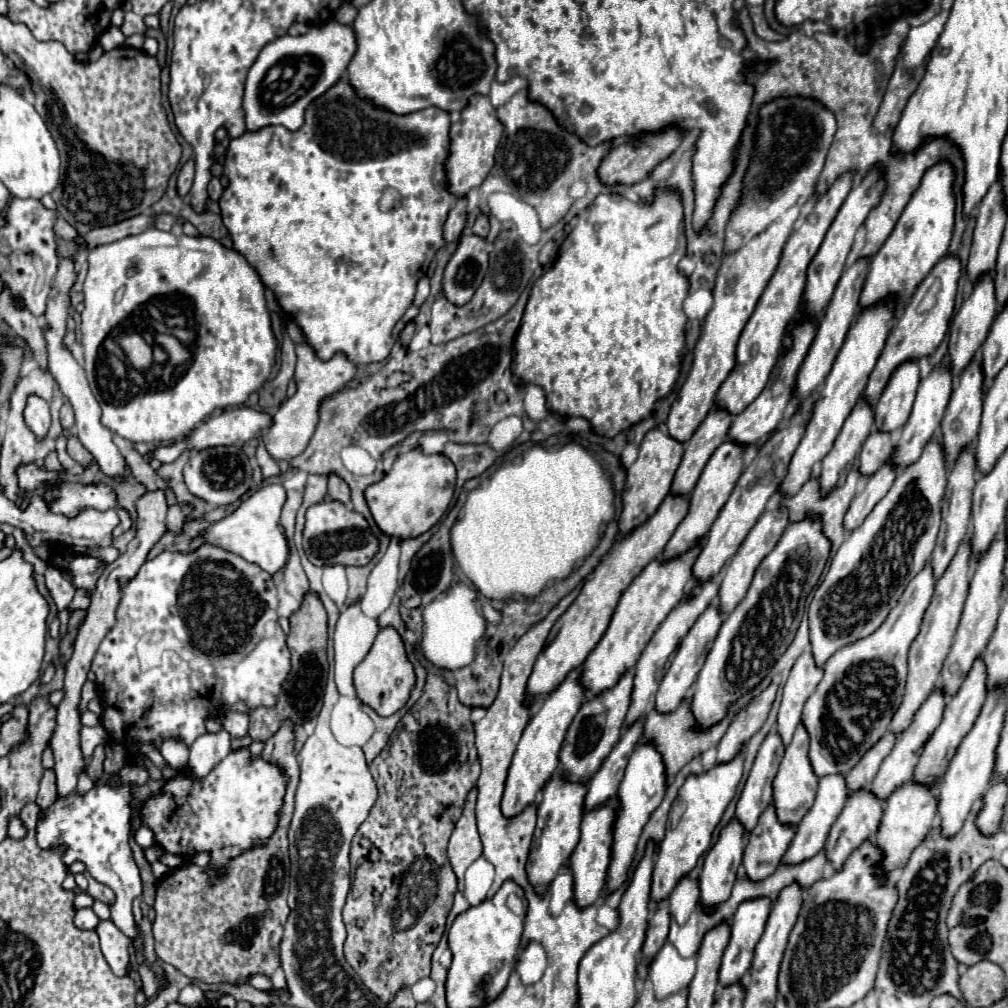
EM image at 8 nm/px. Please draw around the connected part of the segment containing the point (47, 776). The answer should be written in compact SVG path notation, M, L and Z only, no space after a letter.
M45 770L43 780L41 780L41 790L37 796L37 804L41 808L41 812L45 808L49 808L49 804L53 804L53 800L57 798L57 784L55 784L55 770Z

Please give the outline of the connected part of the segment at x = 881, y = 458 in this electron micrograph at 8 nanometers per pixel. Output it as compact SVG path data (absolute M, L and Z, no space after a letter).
M873 428L873 432L869 434L869 438L865 440L865 444L859 452L861 474L873 474L891 456L891 452L893 452L891 434Z

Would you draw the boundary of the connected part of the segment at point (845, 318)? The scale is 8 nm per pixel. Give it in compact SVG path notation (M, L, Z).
M861 256L857 258L849 268L845 268L837 288L835 288L835 294L831 298L831 302L827 304L825 308L825 314L821 318L821 324L817 328L817 336L809 348L809 356L805 356L801 368L799 368L799 374L797 374L797 396L801 398L807 398L813 390L817 390L817 386L825 380L825 376L829 374L833 362L835 362L835 356L837 352L841 350L841 344L845 342L845 336L855 320L855 314L859 312L859 296L861 296L861 290L863 290L863 284L865 284L865 278L867 278L867 272L869 272L869 258L867 256Z

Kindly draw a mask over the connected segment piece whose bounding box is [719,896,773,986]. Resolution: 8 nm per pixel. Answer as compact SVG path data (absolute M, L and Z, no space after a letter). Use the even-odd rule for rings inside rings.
M753 898L739 904L737 912L731 918L731 940L725 948L721 970L719 970L719 984L733 984L733 980L741 980L745 972L751 968L753 950L759 942L767 916L771 912L771 898Z

